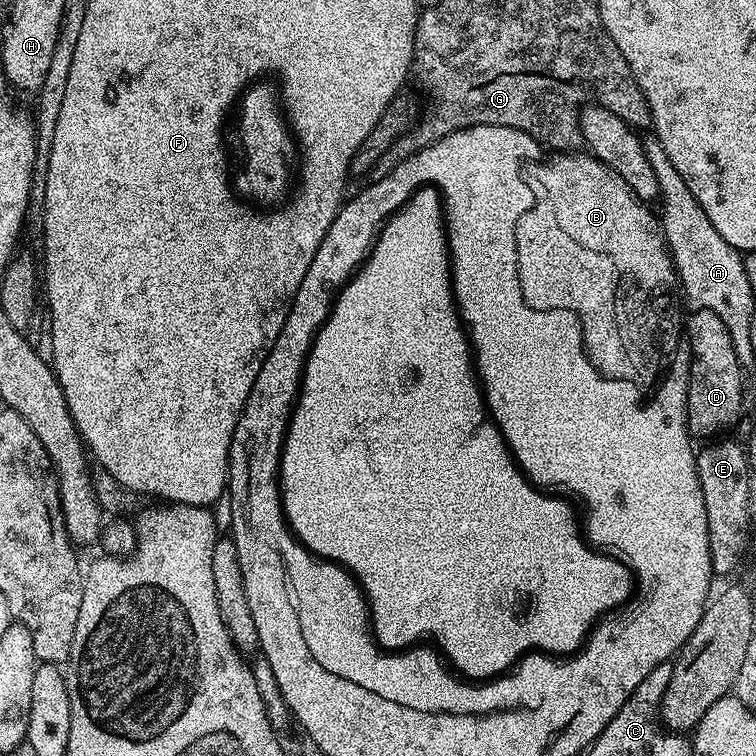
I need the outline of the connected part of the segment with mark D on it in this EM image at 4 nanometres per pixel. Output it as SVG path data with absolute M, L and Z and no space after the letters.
M705 308L693 309L692 316L686 320L686 336L690 338L690 350L692 358L688 365L688 377L686 380L685 408L687 410L687 426L689 435L693 439L706 440L721 435L726 428L731 429L740 419L742 409L742 371L743 367L734 354L733 339L729 330L722 323L722 318L712 310Z

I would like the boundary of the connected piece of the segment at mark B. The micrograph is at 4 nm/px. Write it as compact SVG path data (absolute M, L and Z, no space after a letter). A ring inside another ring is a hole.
M580 150L554 155L553 164L548 164L542 170L543 181L550 184L551 199L555 205L556 216L560 224L567 229L581 244L595 248L599 252L608 252L613 256L618 266L626 266L629 270L641 270L648 273L650 278L656 278L660 285L677 281L676 265L672 262L672 253L668 250L668 243L664 241L664 229L661 221L651 212L645 201L639 200L628 188L618 182L614 170L605 168L604 164L591 154ZM592 172L600 172L593 182L592 188L588 183L592 180Z

